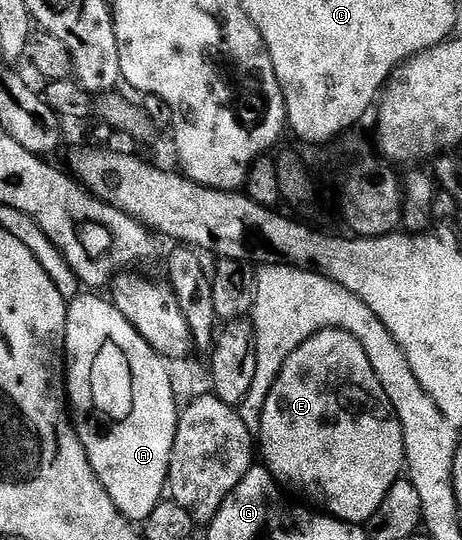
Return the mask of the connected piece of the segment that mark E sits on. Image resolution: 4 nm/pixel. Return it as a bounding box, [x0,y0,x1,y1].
[260,330,406,524]

